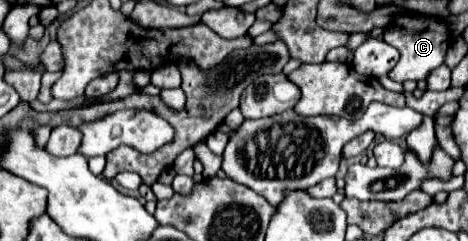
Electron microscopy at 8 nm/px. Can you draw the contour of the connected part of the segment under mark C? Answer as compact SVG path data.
M397 16L385 30L383 34L385 42L395 46L401 52L401 62L395 64L395 68L389 72L391 80L397 82L405 82L405 80L423 80L427 78L427 74L437 68L443 58L445 52L449 48L449 28L443 20L431 18L431 16Z

